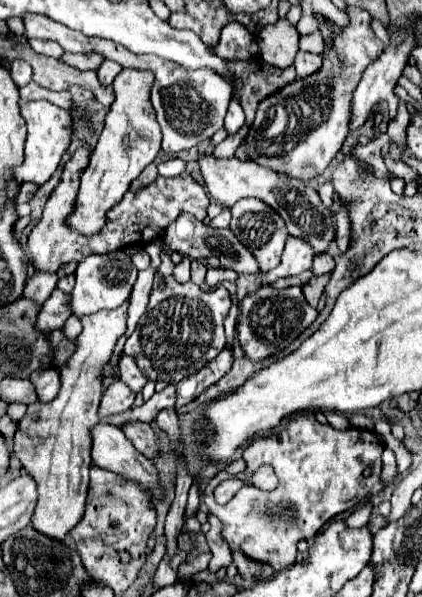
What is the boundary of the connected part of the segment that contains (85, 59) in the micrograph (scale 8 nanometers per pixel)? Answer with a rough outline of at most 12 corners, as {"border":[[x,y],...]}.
{"border":[[64,54],[62,62],[78,70],[98,70],[104,56]]}

